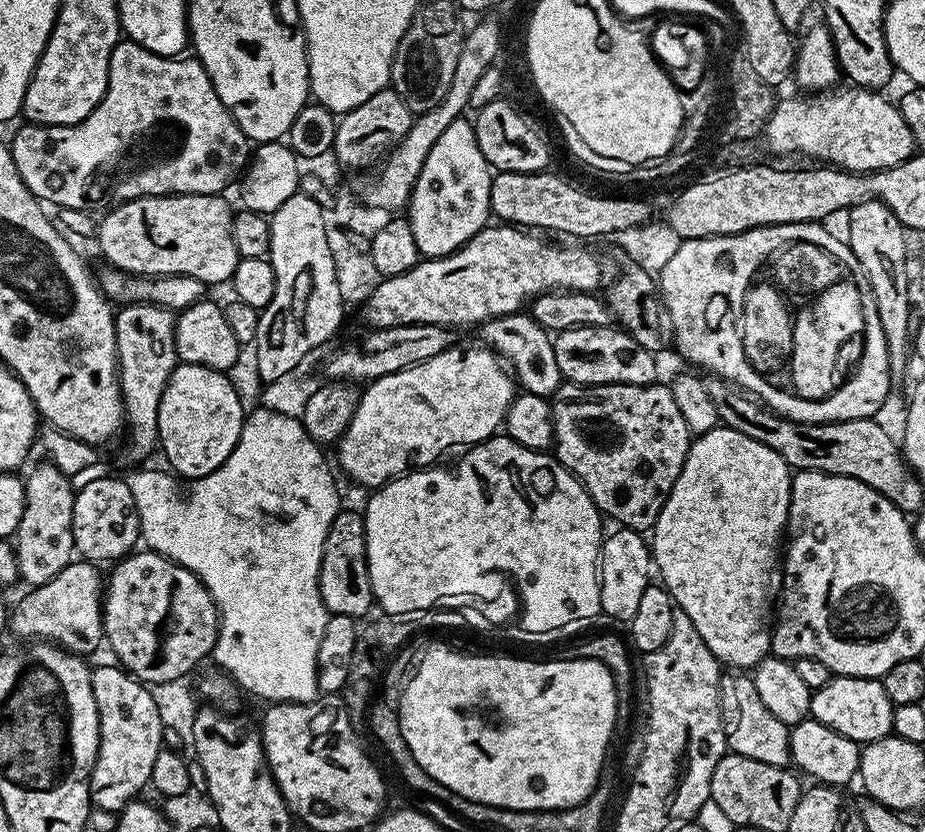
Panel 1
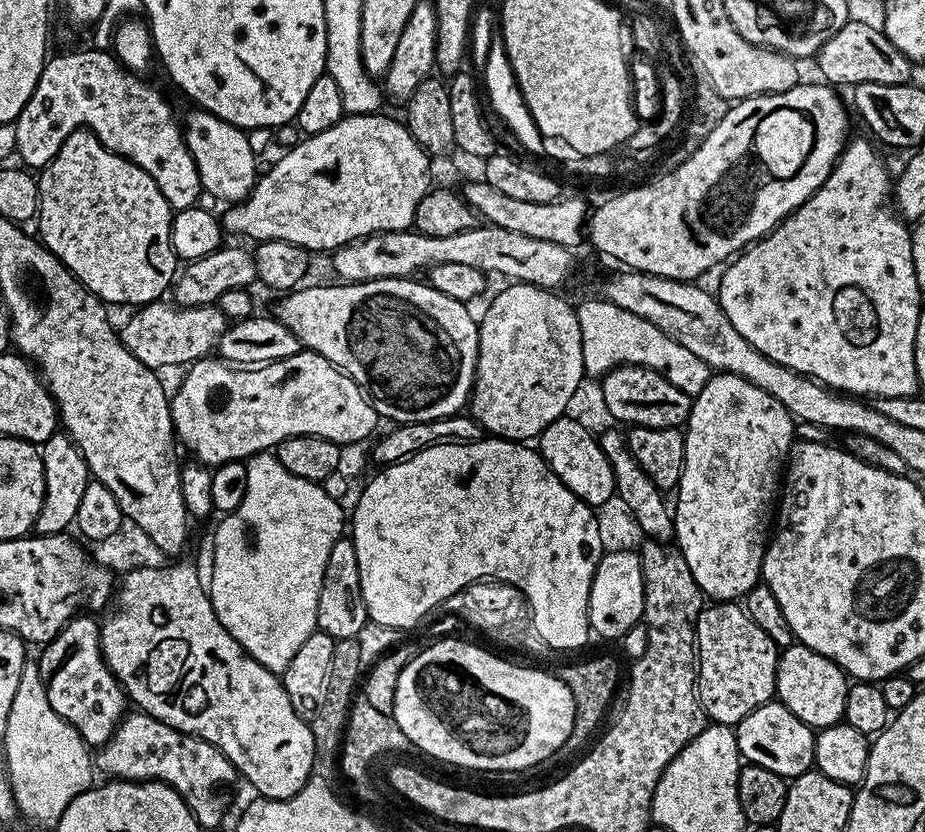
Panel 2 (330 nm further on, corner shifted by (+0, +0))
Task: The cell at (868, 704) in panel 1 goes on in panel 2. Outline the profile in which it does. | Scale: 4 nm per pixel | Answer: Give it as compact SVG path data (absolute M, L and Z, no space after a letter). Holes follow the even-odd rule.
M799 642L783 649L776 661L775 699L814 730L829 728L843 721L849 683L849 677L833 660Z

